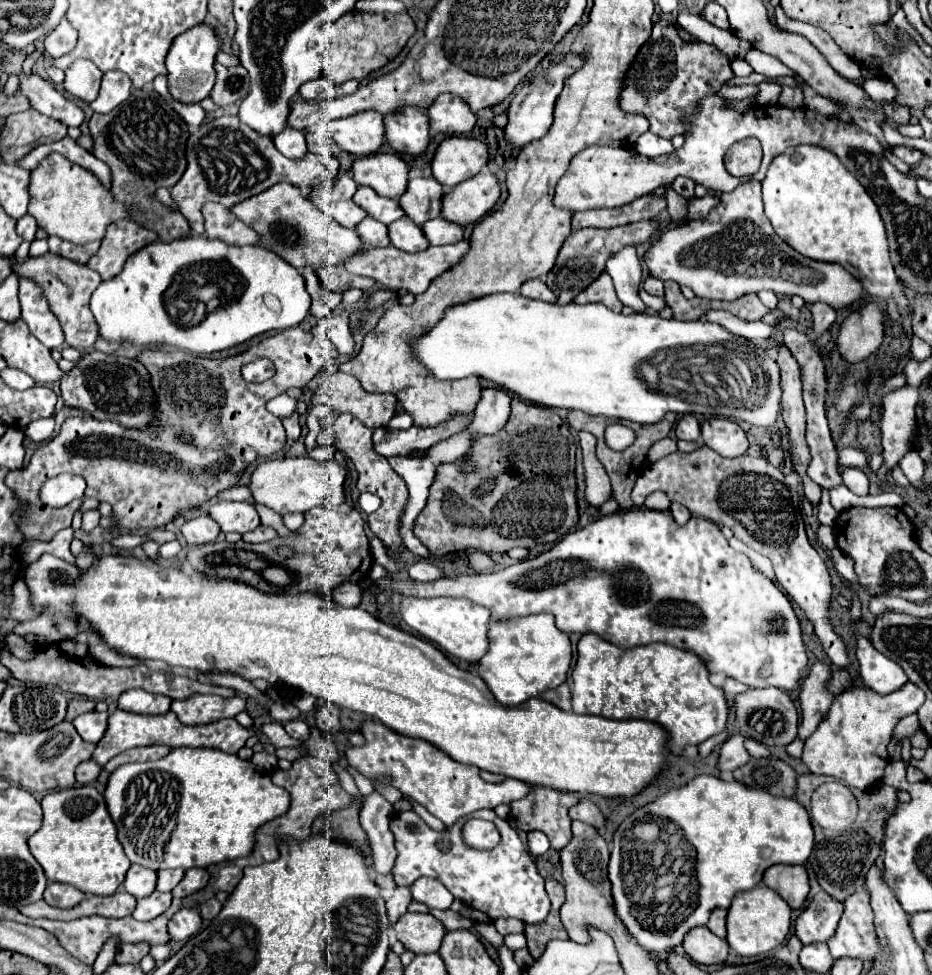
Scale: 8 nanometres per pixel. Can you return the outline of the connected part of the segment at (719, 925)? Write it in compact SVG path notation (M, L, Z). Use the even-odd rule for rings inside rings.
M715 910L707 924L707 928L719 938L725 938L725 916L727 916L727 910Z

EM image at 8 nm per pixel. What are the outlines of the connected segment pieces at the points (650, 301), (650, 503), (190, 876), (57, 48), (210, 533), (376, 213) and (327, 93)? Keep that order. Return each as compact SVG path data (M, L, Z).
M641 290L641 292L639 292L639 296L641 296L641 300L647 304L647 308L651 308L651 310L655 310L655 312L659 312L659 310L663 310L663 308L667 306L665 298L659 298L659 296L651 296L651 294L647 294L645 290Z
M663 492L653 493L649 495L644 503L650 510L665 511L670 507L671 501L668 496Z
M191 868L185 872L183 880L173 888L173 896L175 898L183 898L183 896L189 896L193 892L199 892L209 880L209 874L207 870L203 868Z
M63 20L51 34L45 36L45 52L51 54L51 58L59 58L73 50L77 42L77 32Z
M207 514L191 518L181 526L181 534L183 534L183 538L189 546L199 546L199 544L213 542L219 532L221 532L219 524Z
M367 186L357 188L357 192L353 194L353 202L359 204L371 218L375 218L383 224L391 224L391 222L405 216L405 212L399 208L397 200L377 196L377 192L367 188Z
M315 78L315 80L309 80L305 82L301 88L299 88L299 94L303 96L303 100L331 100L337 96L335 92L335 84L325 80L325 78Z

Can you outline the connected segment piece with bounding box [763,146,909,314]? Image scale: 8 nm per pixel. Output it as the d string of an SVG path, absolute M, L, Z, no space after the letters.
M819 146L787 148L767 170L763 202L775 232L791 248L807 258L845 266L861 282L865 294L883 302L893 296L899 302L901 314L909 314L909 298L895 278L879 210L833 152Z

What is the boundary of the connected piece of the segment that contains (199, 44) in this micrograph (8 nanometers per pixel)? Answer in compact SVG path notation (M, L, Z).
M199 24L183 34L179 34L167 56L165 56L165 68L167 68L167 88L169 88L169 94L177 100L177 102L183 102L183 104L197 104L201 102L203 98L209 96L211 88L213 88L213 58L215 58L215 52L219 50L219 40L213 32L213 28L205 26L205 24Z

